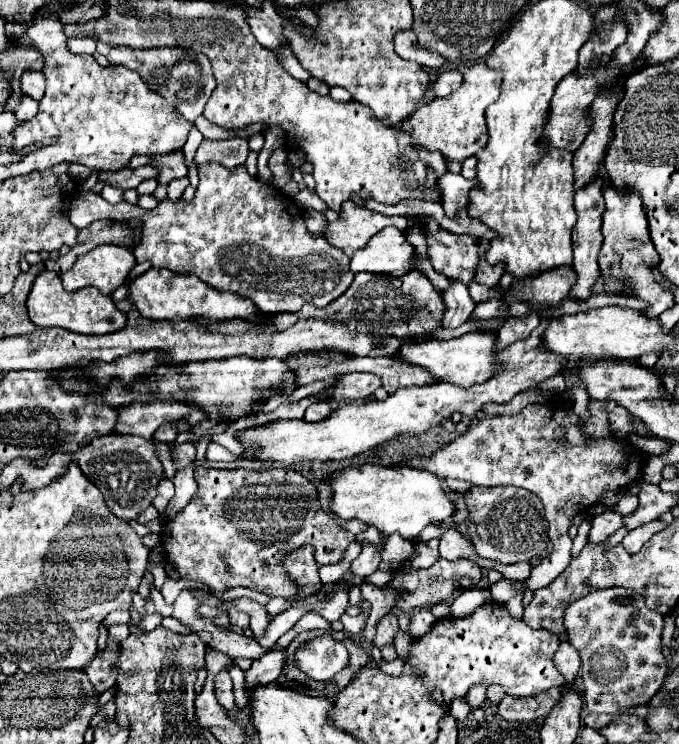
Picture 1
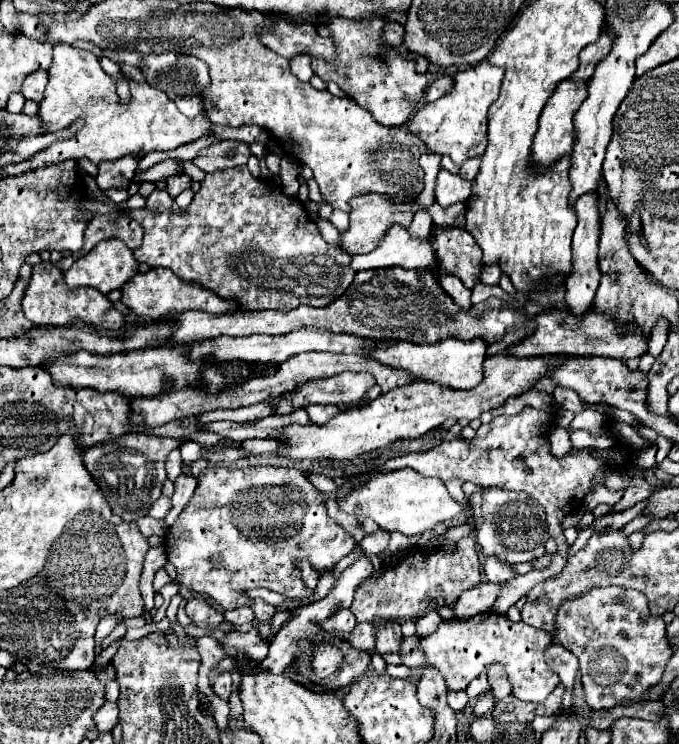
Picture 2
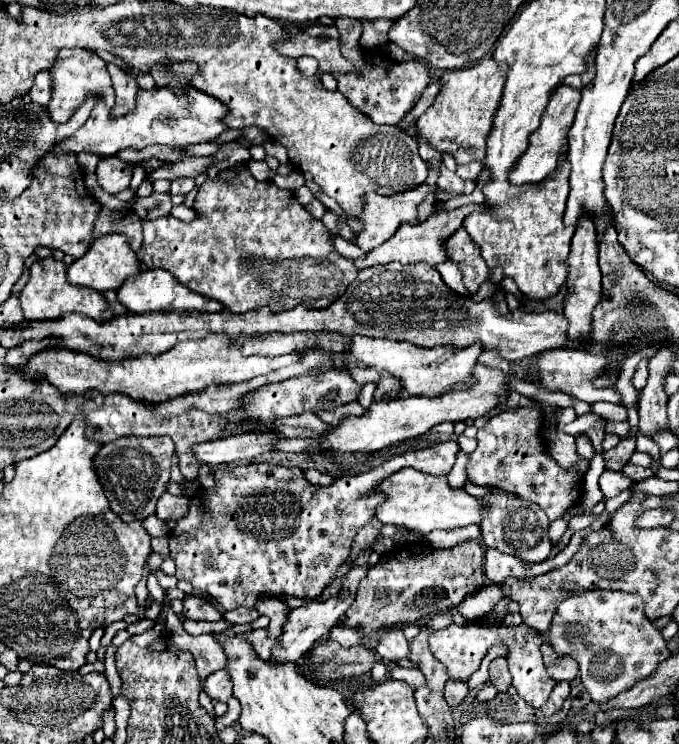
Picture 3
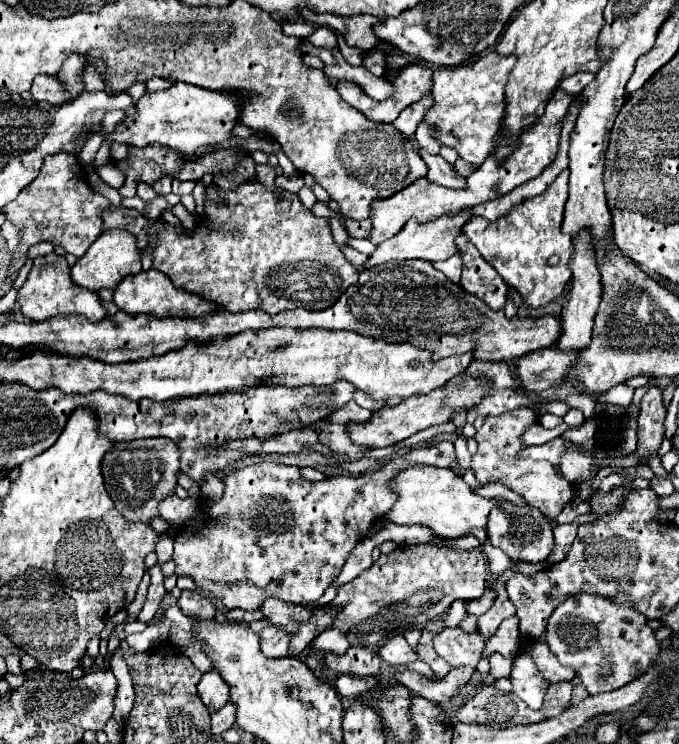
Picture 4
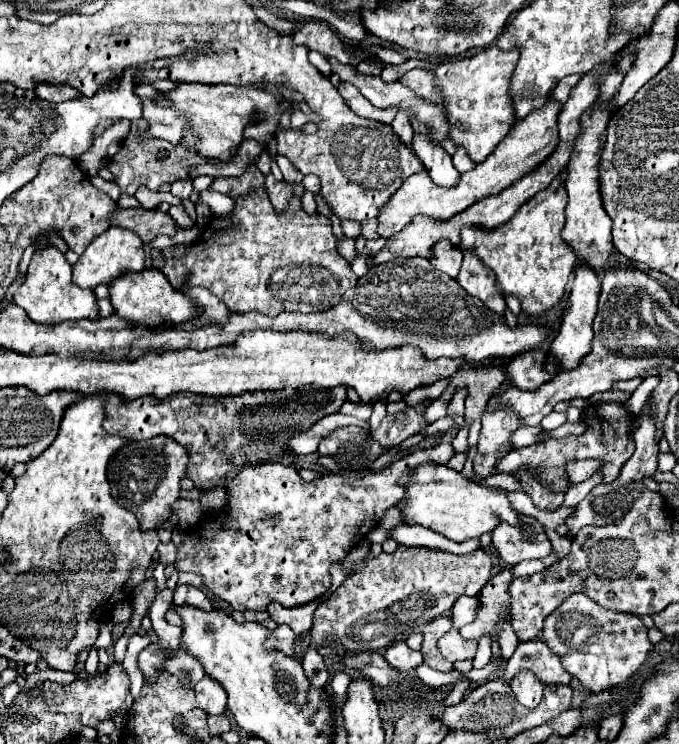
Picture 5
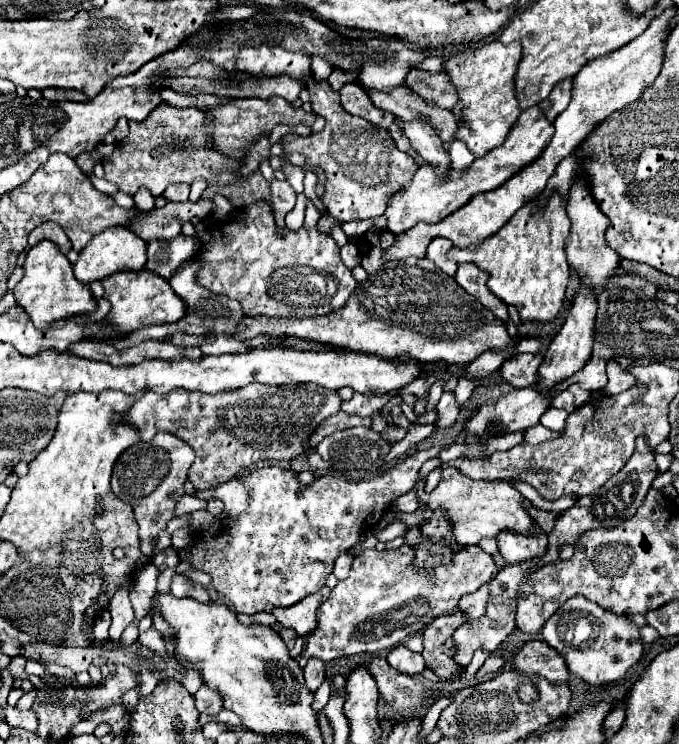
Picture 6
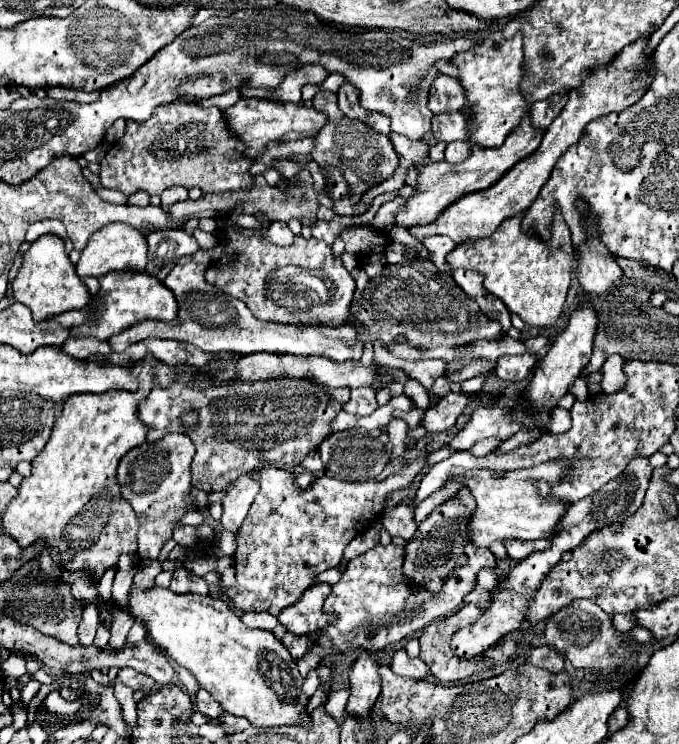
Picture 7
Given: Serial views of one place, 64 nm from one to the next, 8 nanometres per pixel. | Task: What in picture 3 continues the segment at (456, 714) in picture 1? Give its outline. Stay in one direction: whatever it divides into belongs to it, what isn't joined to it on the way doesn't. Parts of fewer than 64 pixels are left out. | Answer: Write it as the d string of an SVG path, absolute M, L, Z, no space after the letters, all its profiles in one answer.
M448 680L446 688L444 688L444 696L446 696L446 702L454 708L458 706L469 691L469 687L466 684L460 684L460 682L454 682L454 680Z

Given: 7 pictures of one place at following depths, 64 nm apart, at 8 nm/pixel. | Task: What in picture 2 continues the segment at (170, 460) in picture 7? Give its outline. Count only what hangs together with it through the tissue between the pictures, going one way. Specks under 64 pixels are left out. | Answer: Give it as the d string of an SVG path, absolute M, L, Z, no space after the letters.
M128 432L128 436L120 436L116 440L86 448L82 460L90 476L106 494L112 512L126 522L136 522L138 518L146 516L150 506L160 498L162 484L166 480L164 460L168 452L178 446L180 440L176 438L156 438L156 436Z

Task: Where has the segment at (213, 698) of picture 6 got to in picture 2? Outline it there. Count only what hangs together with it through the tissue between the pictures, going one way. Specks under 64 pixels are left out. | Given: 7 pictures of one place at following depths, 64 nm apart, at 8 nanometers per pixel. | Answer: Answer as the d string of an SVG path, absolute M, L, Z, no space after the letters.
M222 672L222 674L218 676L216 684L214 684L214 694L216 694L220 700L228 702L230 692L232 692L232 680L230 680L230 672Z

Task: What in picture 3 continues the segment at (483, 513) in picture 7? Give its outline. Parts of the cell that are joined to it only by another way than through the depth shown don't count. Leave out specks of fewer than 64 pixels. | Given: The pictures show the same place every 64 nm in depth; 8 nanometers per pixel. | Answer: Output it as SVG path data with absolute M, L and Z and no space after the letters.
M404 468L378 484L376 492L386 496L386 502L376 508L376 518L382 524L402 526L408 532L430 534L432 530L452 530L468 524L480 524L480 514L486 510L478 498L470 496L466 490L452 490L446 476L430 476L414 468Z

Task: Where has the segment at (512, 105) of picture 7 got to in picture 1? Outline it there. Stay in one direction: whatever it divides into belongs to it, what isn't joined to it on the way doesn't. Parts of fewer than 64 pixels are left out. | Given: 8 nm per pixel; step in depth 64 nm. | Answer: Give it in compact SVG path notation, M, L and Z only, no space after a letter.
M476 62L464 72L464 82L456 92L444 98L436 98L430 104L418 108L412 116L408 116L408 120L400 124L400 128L412 136L414 146L440 150L448 160L462 162L470 156L476 156L476 152L482 150L488 142L484 110L488 104L498 100L500 84L500 70L492 70L484 62Z

